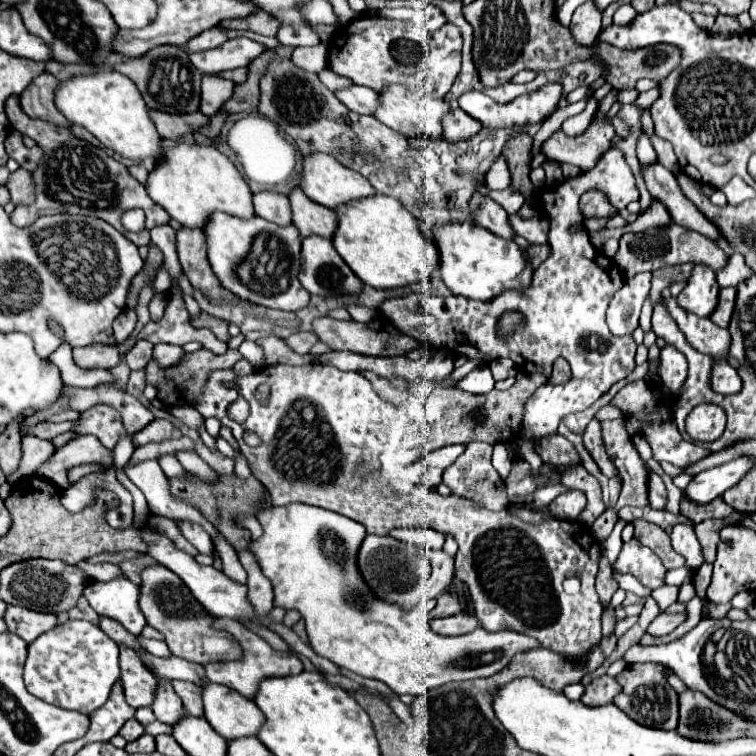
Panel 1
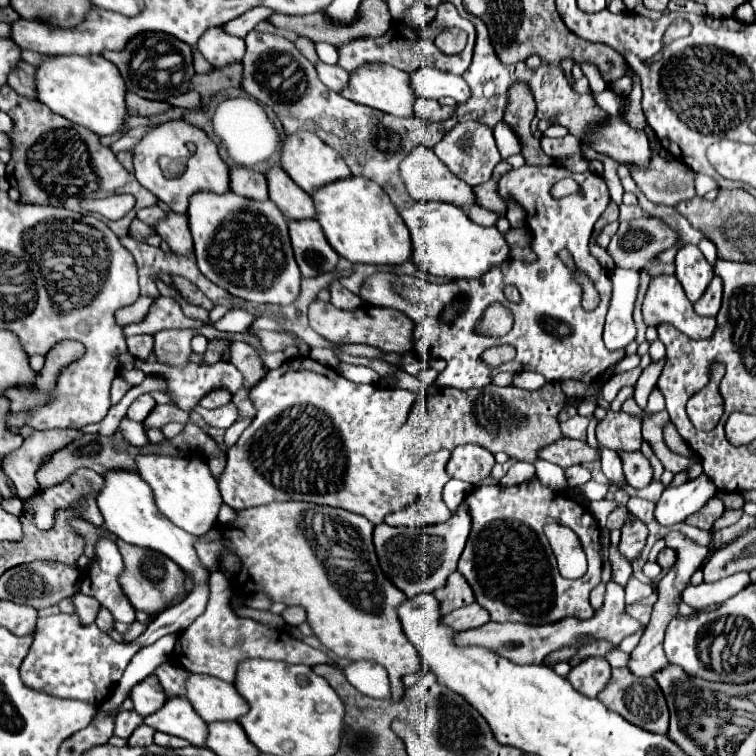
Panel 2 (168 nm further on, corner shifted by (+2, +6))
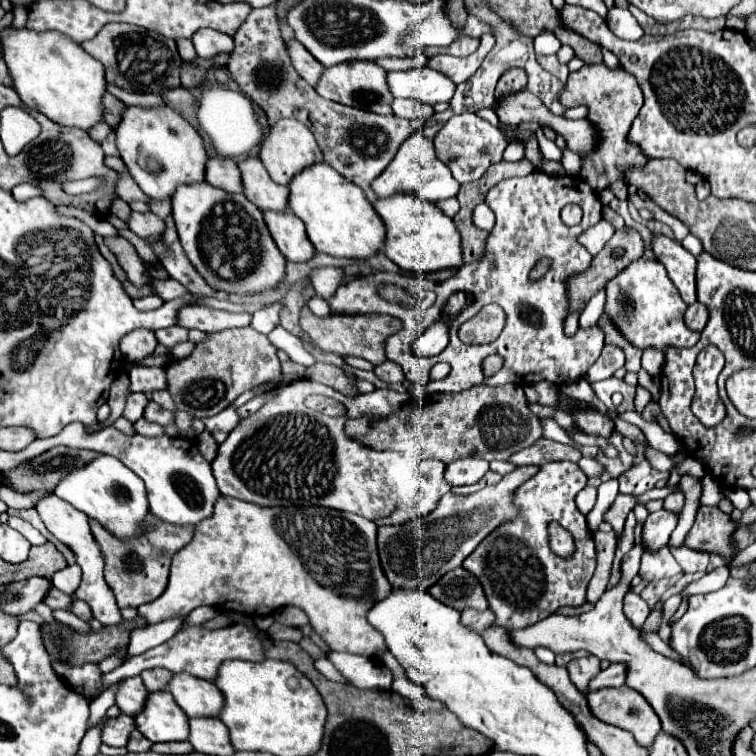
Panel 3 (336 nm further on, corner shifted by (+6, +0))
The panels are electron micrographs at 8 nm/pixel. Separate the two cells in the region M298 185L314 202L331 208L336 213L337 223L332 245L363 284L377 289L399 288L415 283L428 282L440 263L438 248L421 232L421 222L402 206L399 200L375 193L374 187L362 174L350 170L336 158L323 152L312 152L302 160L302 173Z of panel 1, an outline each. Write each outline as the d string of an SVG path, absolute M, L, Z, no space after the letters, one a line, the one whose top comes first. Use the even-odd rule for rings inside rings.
M312 152L310 155L304 156L298 185L310 200L331 209L341 207L341 205L345 205L351 200L358 200L375 194L374 187L370 182L366 181L362 174L346 168L336 158L323 152Z
M375 193L333 208L337 223L332 245L363 284L377 289L428 282L440 263L438 248L421 232L421 222L399 200Z

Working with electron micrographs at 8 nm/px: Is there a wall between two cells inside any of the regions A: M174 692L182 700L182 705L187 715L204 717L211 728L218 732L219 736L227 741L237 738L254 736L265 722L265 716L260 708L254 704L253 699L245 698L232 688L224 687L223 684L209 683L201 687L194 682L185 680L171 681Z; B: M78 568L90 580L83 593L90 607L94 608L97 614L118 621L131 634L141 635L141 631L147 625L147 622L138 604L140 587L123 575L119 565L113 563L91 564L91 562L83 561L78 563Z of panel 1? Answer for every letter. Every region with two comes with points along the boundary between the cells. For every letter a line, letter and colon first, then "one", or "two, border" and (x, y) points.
A: two, border (201, 687), (202, 702), (204, 716)
B: two, border (122, 575), (117, 575), (107, 581), (90, 580)

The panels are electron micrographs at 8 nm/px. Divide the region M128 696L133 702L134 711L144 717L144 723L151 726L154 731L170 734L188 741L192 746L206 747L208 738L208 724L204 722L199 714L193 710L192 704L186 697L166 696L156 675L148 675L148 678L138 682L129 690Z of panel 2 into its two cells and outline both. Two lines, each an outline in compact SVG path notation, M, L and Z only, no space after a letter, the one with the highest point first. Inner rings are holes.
M148 675L148 678L138 682L132 690L129 690L128 696L133 702L133 710L142 717L159 712L169 698L156 675Z
M169 697L159 712L144 717L144 723L154 731L182 738L192 746L206 747L208 724L186 697Z

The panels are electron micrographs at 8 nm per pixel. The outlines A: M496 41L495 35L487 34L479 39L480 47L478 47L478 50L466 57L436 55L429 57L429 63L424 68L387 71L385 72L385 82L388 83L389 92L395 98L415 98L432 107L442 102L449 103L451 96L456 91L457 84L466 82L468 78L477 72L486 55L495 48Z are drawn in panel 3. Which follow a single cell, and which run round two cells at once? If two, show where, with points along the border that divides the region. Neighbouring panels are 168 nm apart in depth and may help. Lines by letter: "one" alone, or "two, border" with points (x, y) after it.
A: two, border (427, 67), (447, 75), (456, 85)

